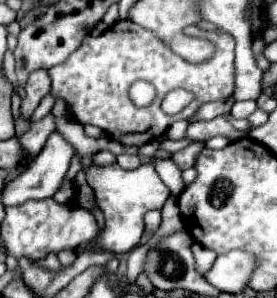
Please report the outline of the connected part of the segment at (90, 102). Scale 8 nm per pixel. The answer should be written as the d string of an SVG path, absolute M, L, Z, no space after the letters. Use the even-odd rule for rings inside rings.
M130 19L114 23L98 37L86 35L82 39L82 45L64 63L48 69L52 79L52 95L64 97L76 121L80 121L82 125L96 125L104 129L112 139L122 145L140 147L142 143L154 141L174 121L188 119L190 115L194 115L202 103L222 101L234 93L234 37L230 33L194 33L192 27L186 27L184 33L210 39L216 45L214 57L202 65L188 63L176 53L172 53L172 49L162 49L162 41L152 31L146 31ZM138 79L150 81L158 91L156 101L144 109L132 105L128 97L130 85ZM172 89L186 89L194 95L192 103L184 109L184 113L166 115L160 109L162 99Z

